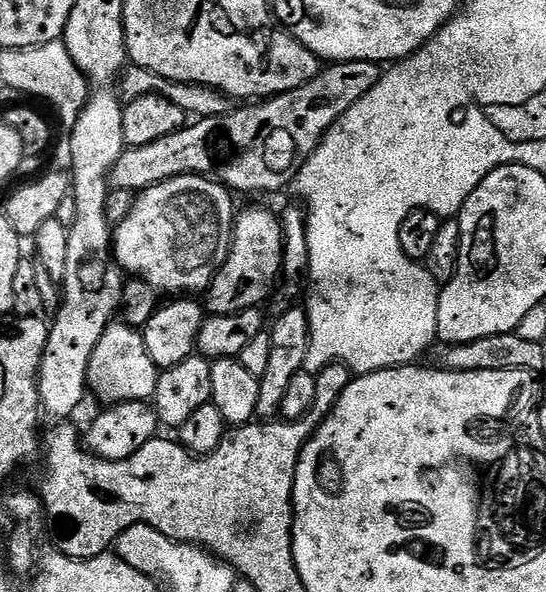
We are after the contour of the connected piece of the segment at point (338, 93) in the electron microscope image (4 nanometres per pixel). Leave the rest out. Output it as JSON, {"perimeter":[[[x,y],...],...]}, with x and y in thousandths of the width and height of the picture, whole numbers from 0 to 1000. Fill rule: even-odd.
{"perimeter":[[[621,103],[590,115],[555,147],[540,154],[513,157],[507,164],[473,169],[447,181],[429,182],[418,191],[403,191],[397,198],[372,198],[341,209],[337,218],[324,218],[313,228],[299,228],[299,235],[284,235],[284,242],[231,250],[229,260],[211,275],[203,313],[209,319],[240,319],[256,323],[275,319],[280,313],[299,309],[315,299],[332,299],[339,292],[359,292],[364,299],[379,299],[399,306],[429,328],[440,326],[507,326],[538,311],[544,287],[562,275],[562,269],[584,248],[599,223],[612,208],[628,196],[687,140],[694,140],[700,111],[687,103]]]}

